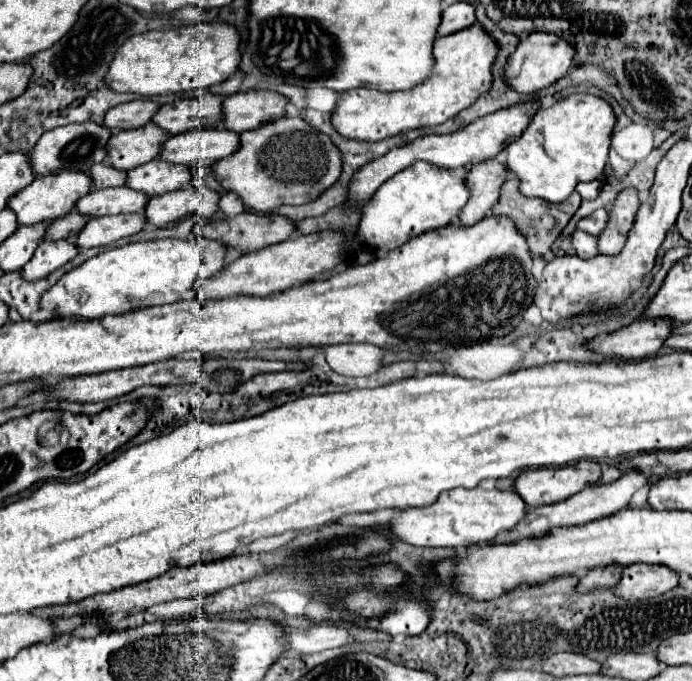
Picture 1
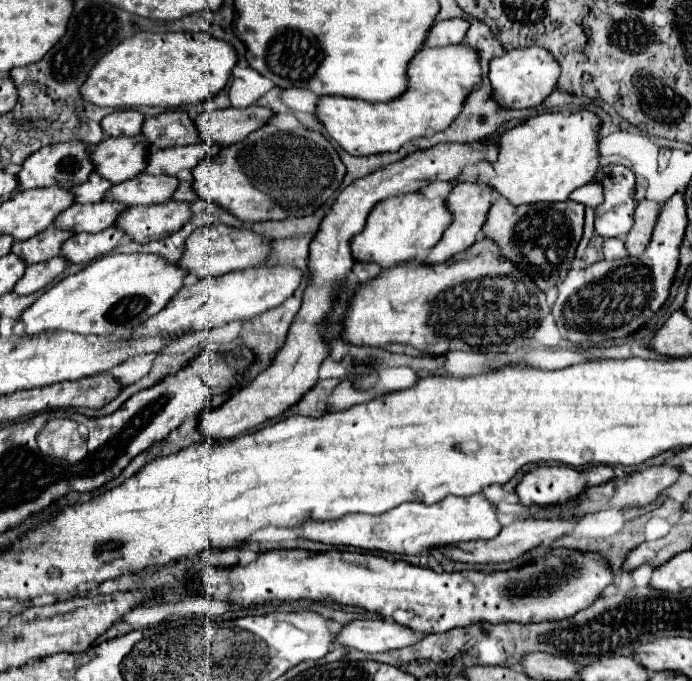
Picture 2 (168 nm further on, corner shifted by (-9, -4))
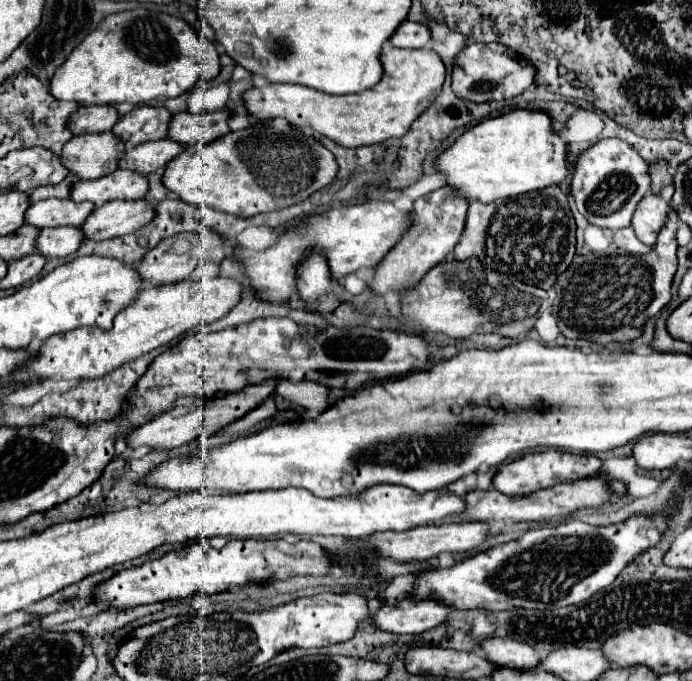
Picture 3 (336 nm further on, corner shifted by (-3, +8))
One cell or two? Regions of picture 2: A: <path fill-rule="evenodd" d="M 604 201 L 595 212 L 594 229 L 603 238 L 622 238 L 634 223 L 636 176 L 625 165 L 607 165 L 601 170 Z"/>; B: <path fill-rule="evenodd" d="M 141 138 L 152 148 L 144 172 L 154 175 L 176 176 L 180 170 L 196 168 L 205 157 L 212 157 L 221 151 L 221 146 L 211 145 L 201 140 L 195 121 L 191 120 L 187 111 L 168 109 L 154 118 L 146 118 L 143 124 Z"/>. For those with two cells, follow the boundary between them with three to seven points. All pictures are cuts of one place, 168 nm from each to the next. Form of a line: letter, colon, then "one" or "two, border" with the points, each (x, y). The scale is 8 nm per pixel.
A: one
B: two, border (200, 140), (185, 145), (152, 149)

